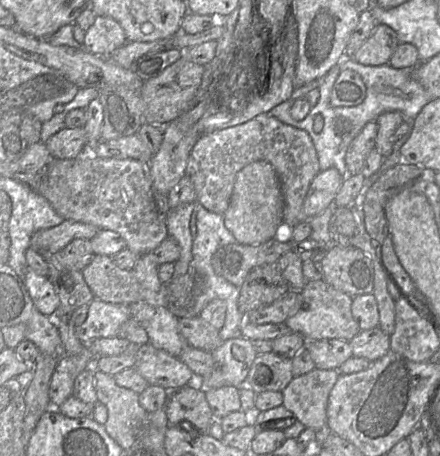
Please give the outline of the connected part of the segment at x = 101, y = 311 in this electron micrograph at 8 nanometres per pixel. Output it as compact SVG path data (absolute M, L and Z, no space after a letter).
M93 298L88 304L87 318L75 328L76 336L85 345L97 338L117 336L122 324L131 318L129 305Z

